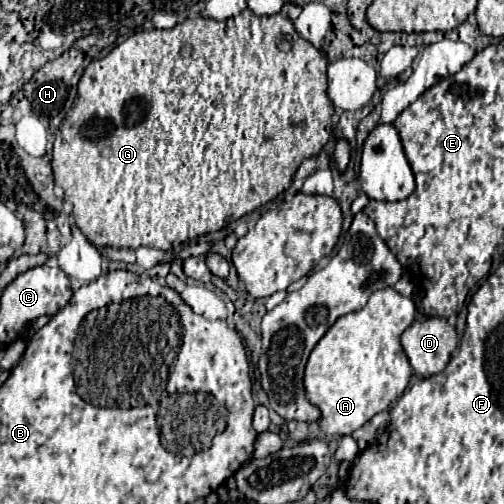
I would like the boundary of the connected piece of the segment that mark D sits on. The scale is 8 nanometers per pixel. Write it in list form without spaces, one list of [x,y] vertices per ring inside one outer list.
[[[440,316],[414,320],[414,324],[402,332],[402,348],[420,378],[442,372],[456,344],[454,326]]]

